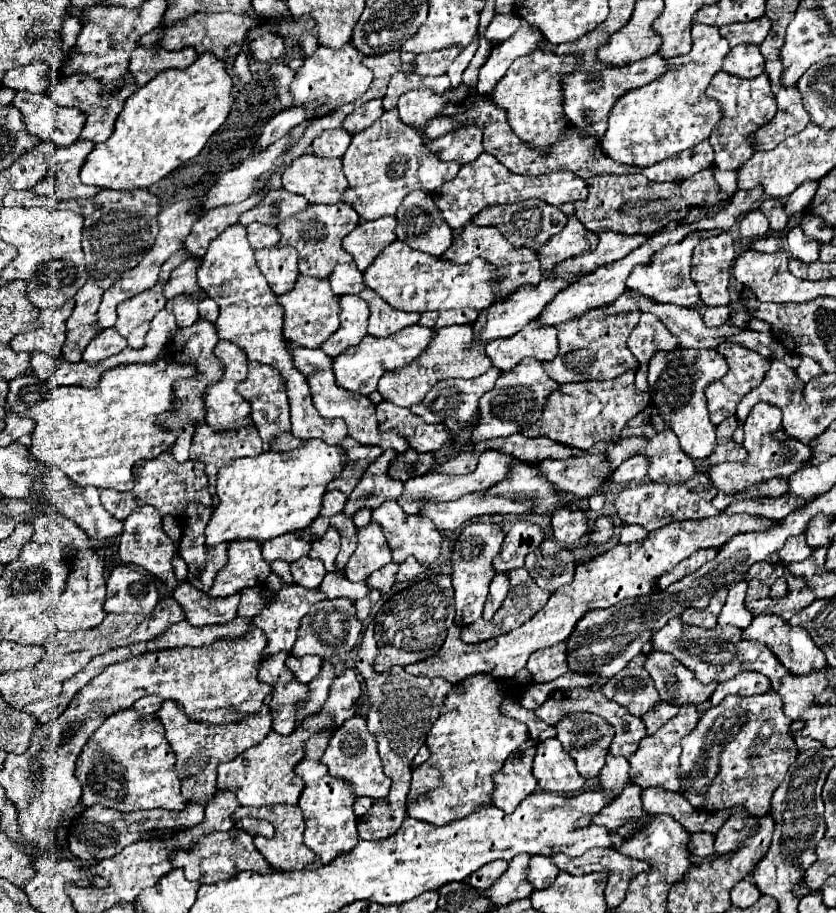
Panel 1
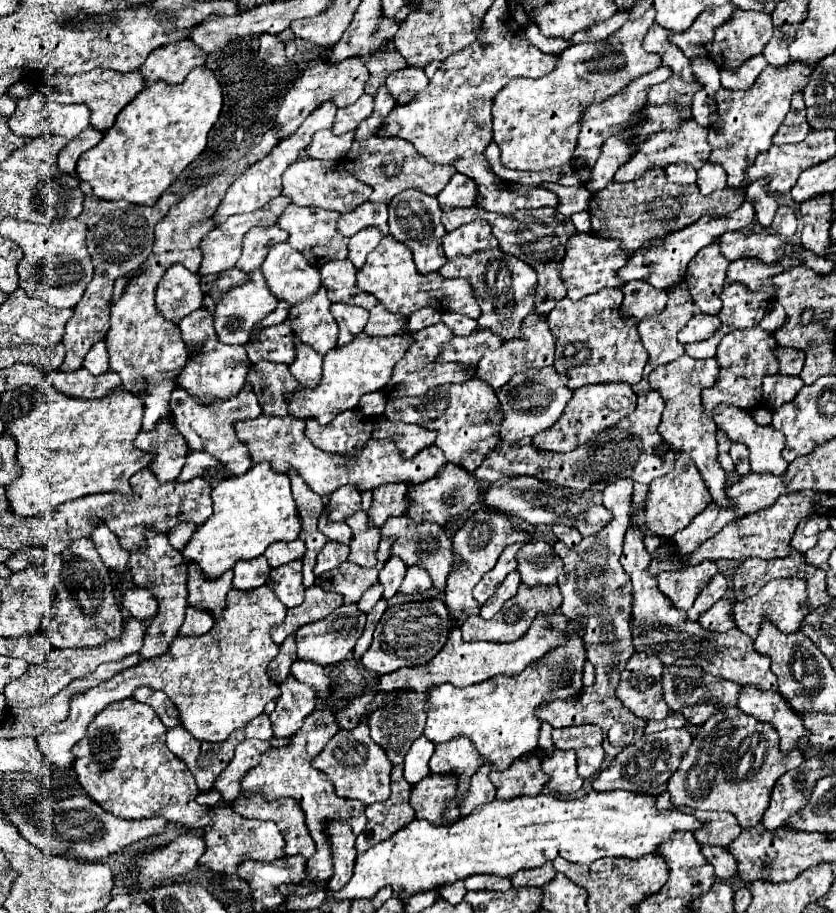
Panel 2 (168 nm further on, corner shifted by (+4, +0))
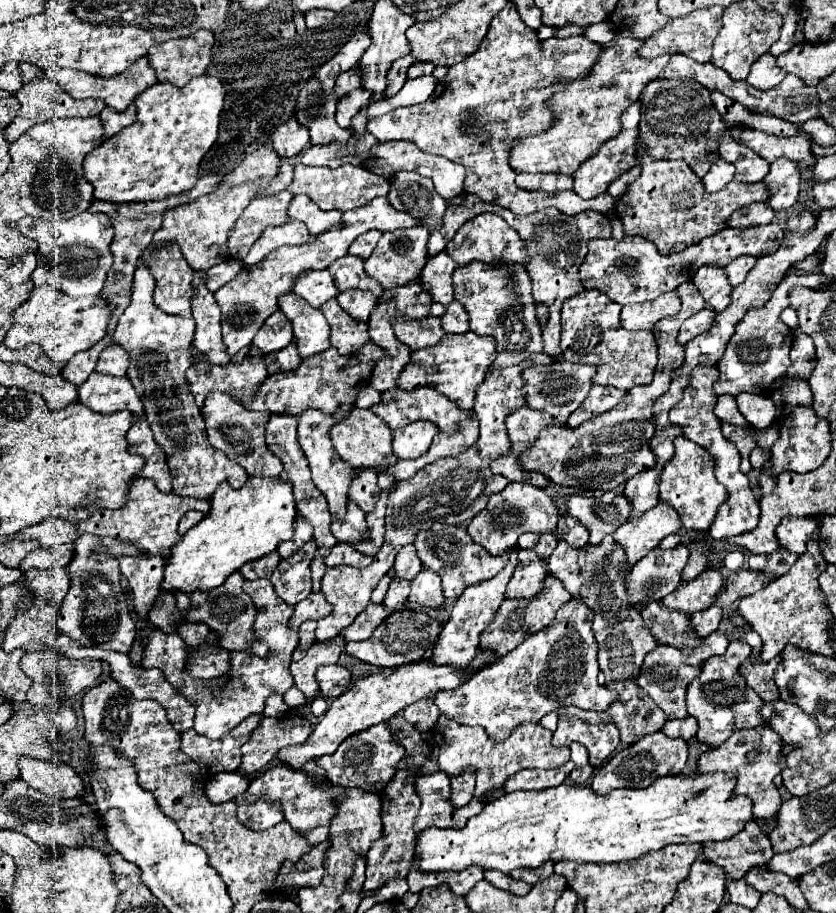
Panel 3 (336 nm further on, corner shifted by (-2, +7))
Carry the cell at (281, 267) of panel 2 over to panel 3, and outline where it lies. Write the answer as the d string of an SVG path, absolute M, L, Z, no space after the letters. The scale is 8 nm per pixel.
M308 271L308 275L300 275L300 279L294 279L292 293L306 299L312 307L320 307L330 297L336 297L340 291L334 287L334 279L324 271Z

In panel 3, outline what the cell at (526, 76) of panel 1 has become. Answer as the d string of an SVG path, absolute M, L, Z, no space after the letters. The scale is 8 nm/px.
M618 31L616 39L608 47L600 47L600 59L596 59L596 67L588 71L590 75L584 79L576 79L576 83L564 83L564 89L552 93L550 99L546 99L546 107L552 111L552 127L548 131L540 131L530 137L514 139L514 147L510 151L510 167L516 173L566 173L574 175L578 165L586 161L604 141L614 137L620 131L620 113L634 103L642 89L660 73L664 71L670 55L660 55L656 59L644 59L638 53L638 47L642 47L644 41L628 35L628 31Z

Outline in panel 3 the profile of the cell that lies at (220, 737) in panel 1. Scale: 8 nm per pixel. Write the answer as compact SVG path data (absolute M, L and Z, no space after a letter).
M262 713L244 719L240 727L232 729L226 735L226 741L224 739L212 741L212 739L200 737L194 729L186 731L184 735L180 735L180 741L182 741L180 749L200 765L200 771L206 777L212 777L220 771L236 771L242 761L240 747L248 741L250 733L260 725L262 719L264 719Z

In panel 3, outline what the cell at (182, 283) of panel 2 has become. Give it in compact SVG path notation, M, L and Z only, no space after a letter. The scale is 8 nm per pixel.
M164 245L156 253L148 253L144 263L156 279L156 307L170 315L192 317L190 301L196 293L196 287L192 285L196 271L188 265L182 251L176 245Z

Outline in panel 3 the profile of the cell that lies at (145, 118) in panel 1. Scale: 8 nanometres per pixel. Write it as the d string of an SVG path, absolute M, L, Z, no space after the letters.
M198 75L182 89L156 83L136 97L136 121L106 139L84 159L84 175L100 201L160 201L196 185L200 159L218 139L224 87L212 75Z

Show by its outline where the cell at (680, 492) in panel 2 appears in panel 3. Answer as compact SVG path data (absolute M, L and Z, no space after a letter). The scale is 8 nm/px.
M676 437L674 447L676 453L660 475L660 501L674 507L684 529L706 531L716 517L716 509L726 501L728 491L714 477L714 461L708 451L686 437Z

